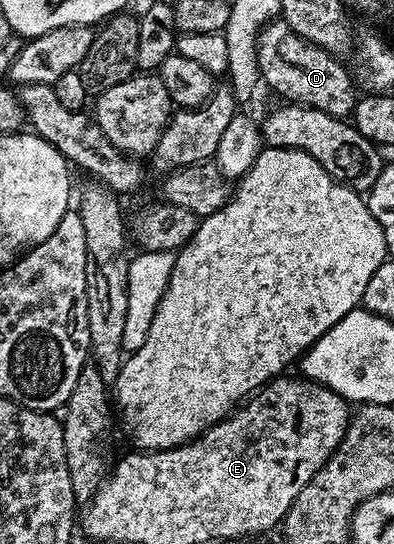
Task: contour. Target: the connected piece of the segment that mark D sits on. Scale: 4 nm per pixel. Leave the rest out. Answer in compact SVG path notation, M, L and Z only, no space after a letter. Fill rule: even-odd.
M274 19L260 33L257 50L257 70L264 87L266 84L271 91L278 92L282 96L280 98L282 101L301 104L304 108L323 110L323 114L328 116L348 117L352 113L353 107L357 105L359 92L355 87L355 80L350 69L348 72L341 63L342 61L338 57L331 55L327 50L323 50L319 46L307 42L299 34L295 34L295 30L291 30L291 26L287 26L284 19Z

